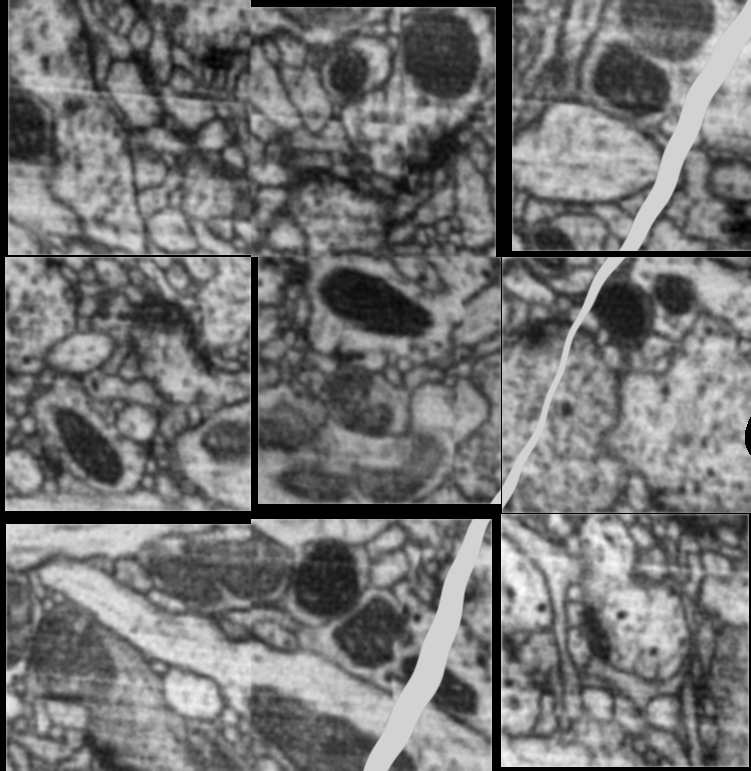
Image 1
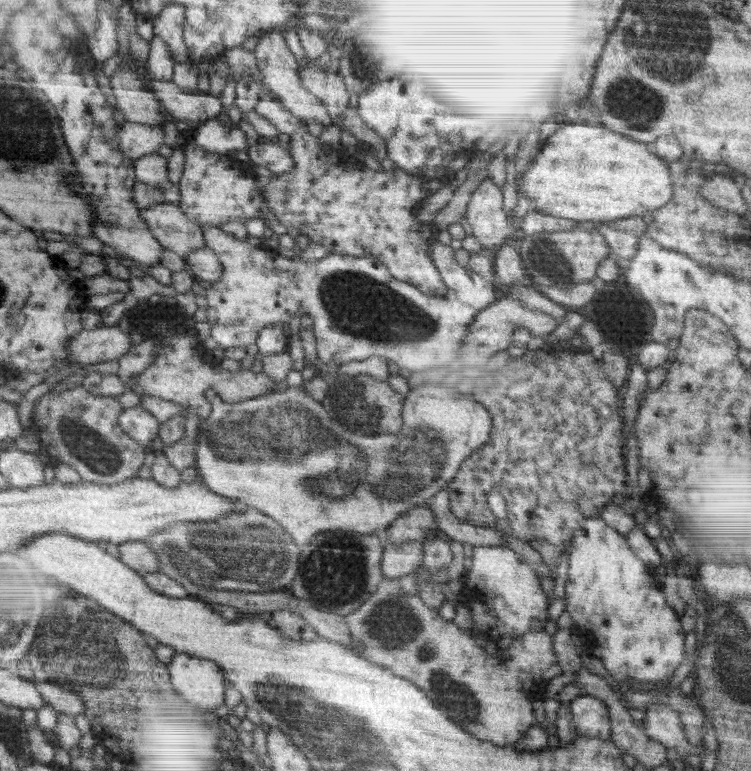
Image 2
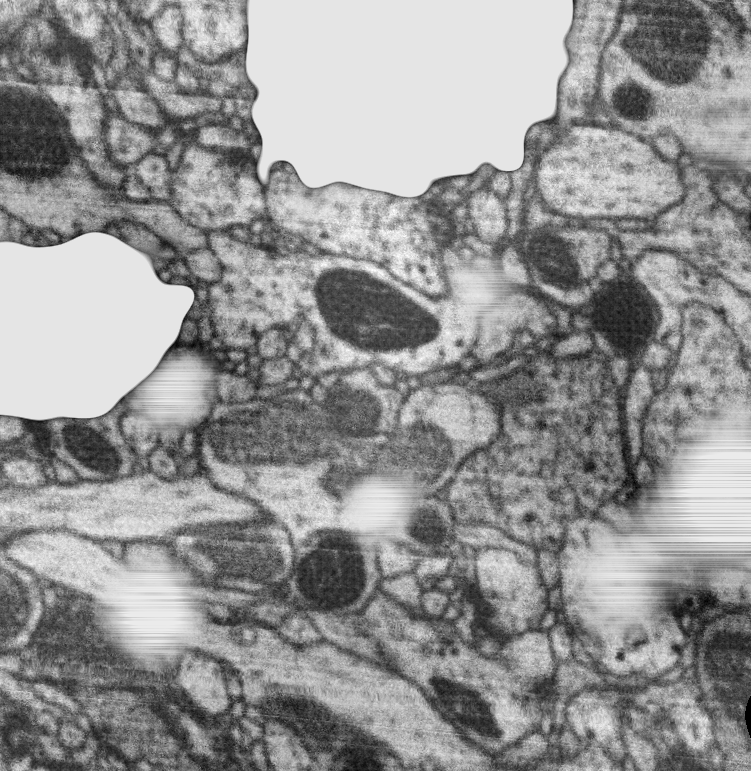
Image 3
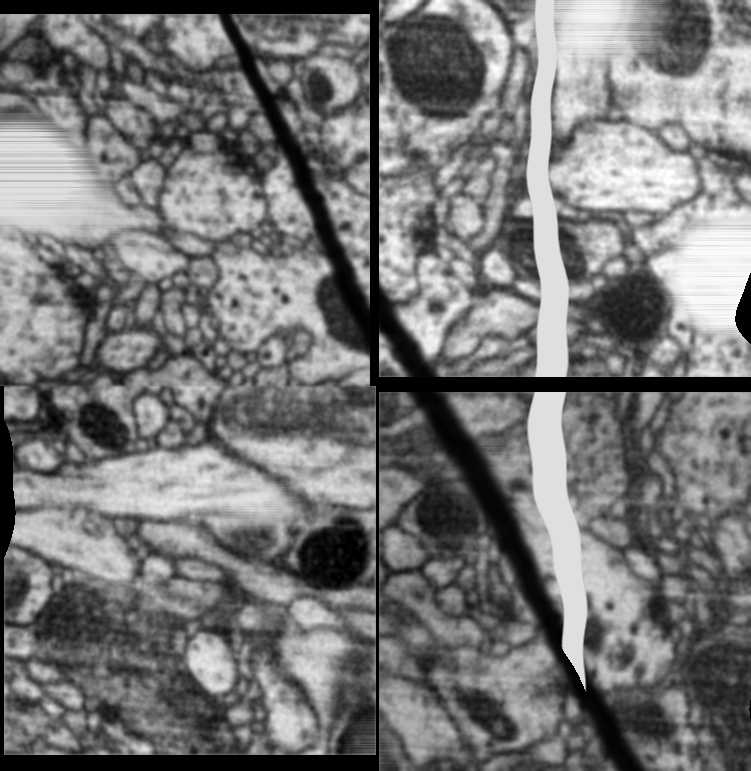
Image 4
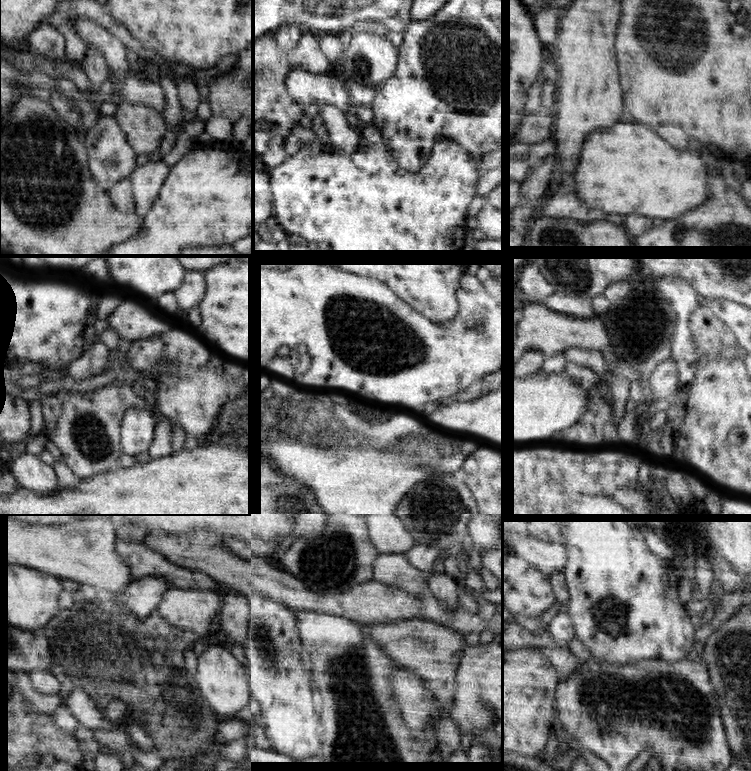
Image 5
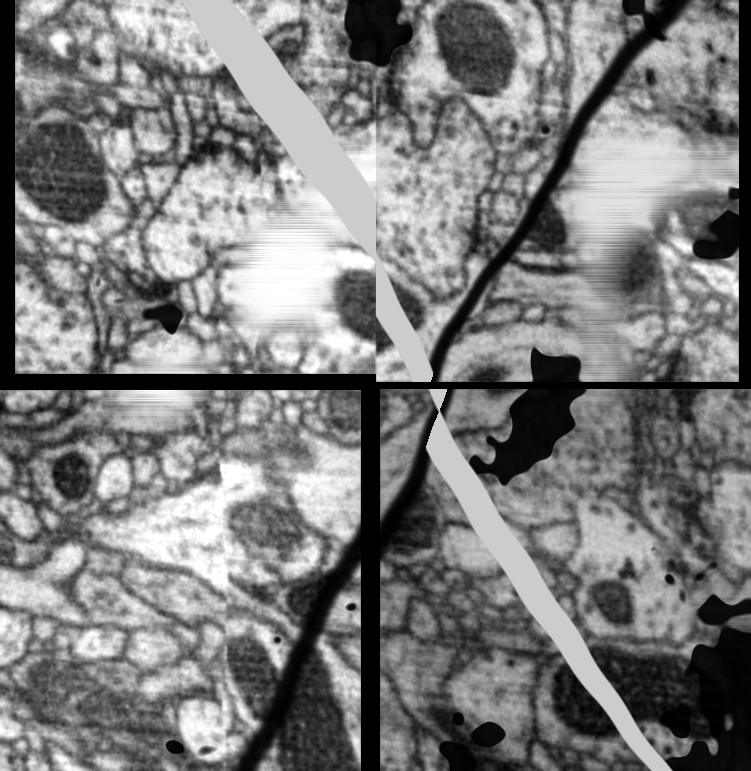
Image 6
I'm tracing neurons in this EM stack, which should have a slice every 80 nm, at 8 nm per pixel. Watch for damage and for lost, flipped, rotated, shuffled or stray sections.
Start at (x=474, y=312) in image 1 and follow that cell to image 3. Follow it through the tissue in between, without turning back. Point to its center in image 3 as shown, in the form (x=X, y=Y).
(x=520, y=311)

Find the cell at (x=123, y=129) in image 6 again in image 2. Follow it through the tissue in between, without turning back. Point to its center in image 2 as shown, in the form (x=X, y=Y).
(x=134, y=140)

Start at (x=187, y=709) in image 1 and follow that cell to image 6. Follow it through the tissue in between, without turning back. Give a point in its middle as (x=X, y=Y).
(x=202, y=726)

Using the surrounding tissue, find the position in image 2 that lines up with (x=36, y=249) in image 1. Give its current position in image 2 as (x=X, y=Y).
(x=36, y=245)

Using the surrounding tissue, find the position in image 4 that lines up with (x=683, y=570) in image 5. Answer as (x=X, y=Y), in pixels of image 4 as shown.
(x=670, y=590)

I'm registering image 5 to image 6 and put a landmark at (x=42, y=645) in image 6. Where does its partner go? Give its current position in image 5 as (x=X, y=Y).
(x=76, y=602)

